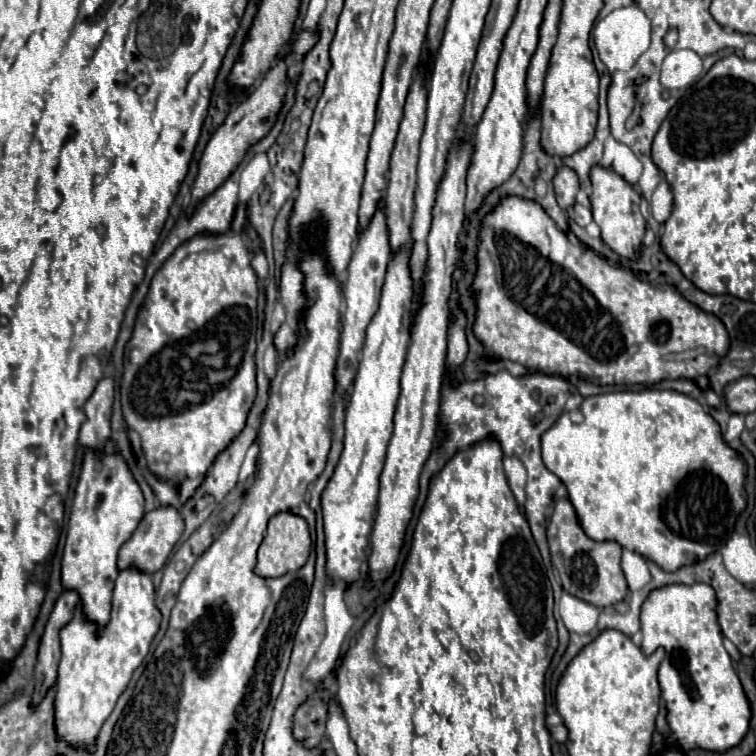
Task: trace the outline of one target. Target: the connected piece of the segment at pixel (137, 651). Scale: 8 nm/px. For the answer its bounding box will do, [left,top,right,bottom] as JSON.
[55,566,161,744]

